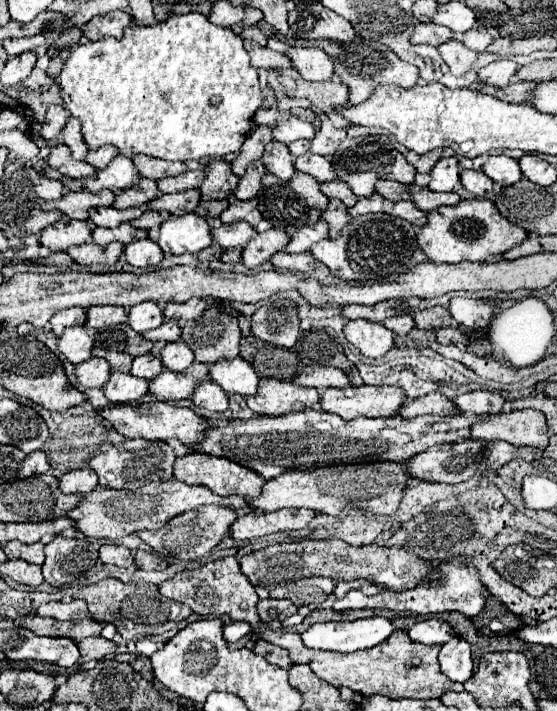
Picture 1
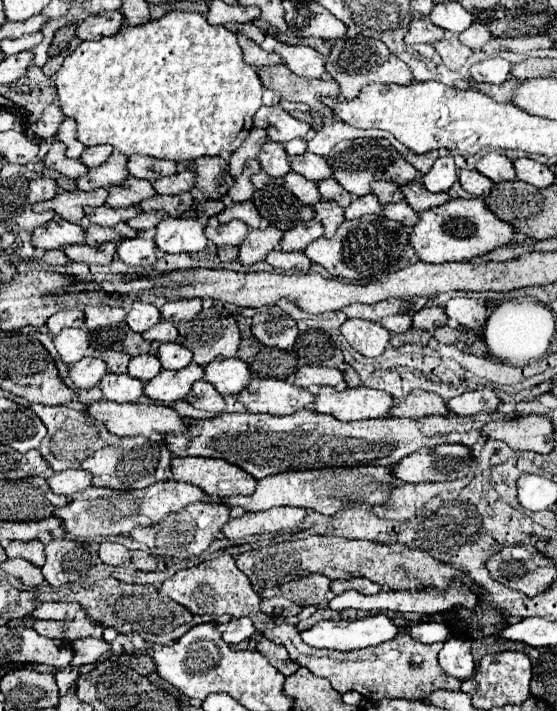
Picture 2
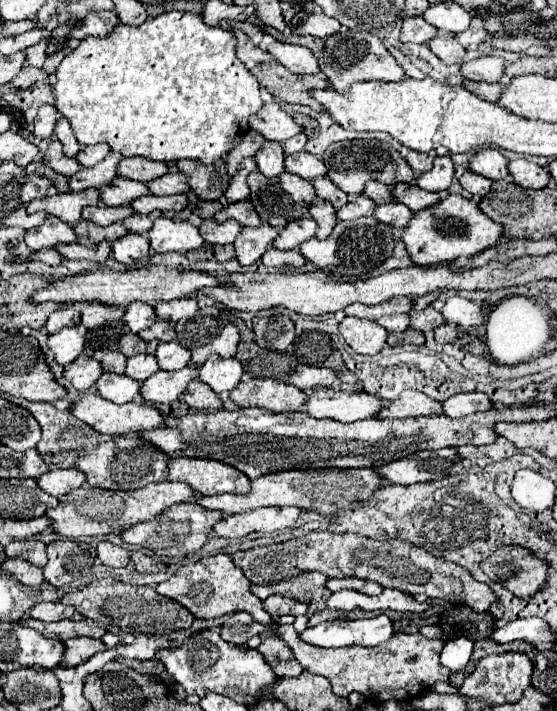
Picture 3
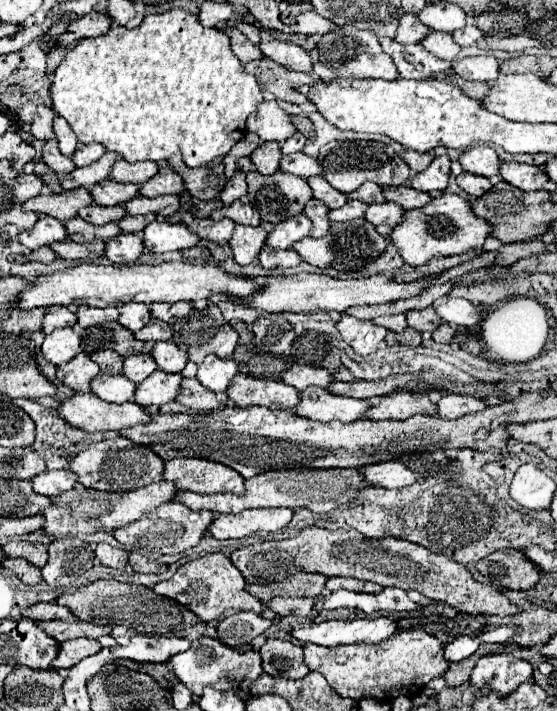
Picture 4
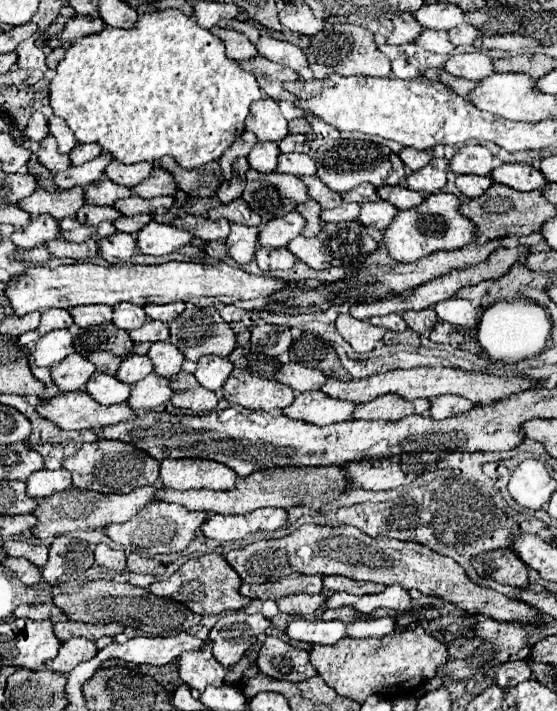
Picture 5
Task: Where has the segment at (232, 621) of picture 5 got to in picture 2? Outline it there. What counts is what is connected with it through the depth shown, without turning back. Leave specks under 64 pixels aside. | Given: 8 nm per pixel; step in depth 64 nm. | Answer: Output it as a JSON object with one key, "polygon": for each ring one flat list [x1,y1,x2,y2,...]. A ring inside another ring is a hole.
{"polygon":[[242,616,242,618,232,618,228,624,226,624,226,630,222,634,222,638,228,642,228,644,240,644,244,640,250,640,258,630,254,628,252,620]]}

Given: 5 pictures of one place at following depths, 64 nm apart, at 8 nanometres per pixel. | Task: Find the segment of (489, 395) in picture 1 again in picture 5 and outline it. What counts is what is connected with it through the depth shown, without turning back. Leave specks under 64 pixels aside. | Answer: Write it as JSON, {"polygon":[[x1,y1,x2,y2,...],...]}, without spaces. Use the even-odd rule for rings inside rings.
{"polygon":[[444,394,444,396,436,396,436,400,430,400,430,418,434,420,444,420,462,412,468,412,474,404,470,400,464,400,462,396,452,396,452,394]]}

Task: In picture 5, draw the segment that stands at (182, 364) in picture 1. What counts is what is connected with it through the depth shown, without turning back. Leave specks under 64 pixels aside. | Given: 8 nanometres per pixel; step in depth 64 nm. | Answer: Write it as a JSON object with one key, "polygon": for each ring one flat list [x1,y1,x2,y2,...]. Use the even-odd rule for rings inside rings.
{"polygon":[[168,340,166,342,154,342,148,350,148,358,154,364,154,372,164,378,172,378,180,372,180,366,184,362,184,356,180,350,176,350]]}

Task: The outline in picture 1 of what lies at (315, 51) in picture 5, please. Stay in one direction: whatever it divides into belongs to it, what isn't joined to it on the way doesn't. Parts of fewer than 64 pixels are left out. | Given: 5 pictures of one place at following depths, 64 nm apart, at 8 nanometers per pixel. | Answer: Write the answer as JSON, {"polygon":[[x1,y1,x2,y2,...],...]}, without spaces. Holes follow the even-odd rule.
{"polygon":[[356,34,356,40,352,44,342,44,342,48,344,50,332,60,334,60,336,76,340,76,340,80,348,86,348,100,352,104,358,104,358,102,366,100,376,86,394,84,394,86,402,86,402,88,412,88,418,82,418,68,400,60,382,42,364,40,362,36]]}

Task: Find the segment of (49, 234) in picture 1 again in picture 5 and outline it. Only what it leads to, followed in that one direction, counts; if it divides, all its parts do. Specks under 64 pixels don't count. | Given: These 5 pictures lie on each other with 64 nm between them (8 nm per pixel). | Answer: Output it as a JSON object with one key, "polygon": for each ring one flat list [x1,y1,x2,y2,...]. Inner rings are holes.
{"polygon":[[40,214,40,216,32,216,30,224,24,228,18,228,10,240,20,246,20,248,34,248,34,246,42,246,52,238,58,238,58,224,52,216,48,214]]}

